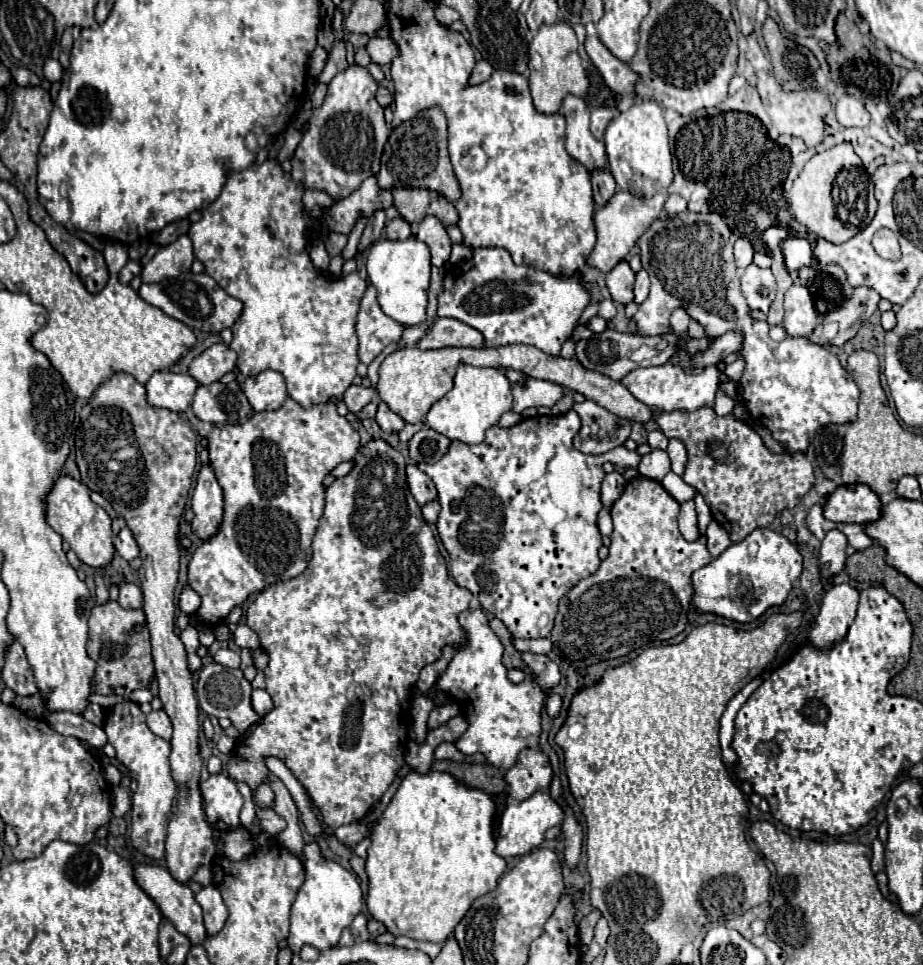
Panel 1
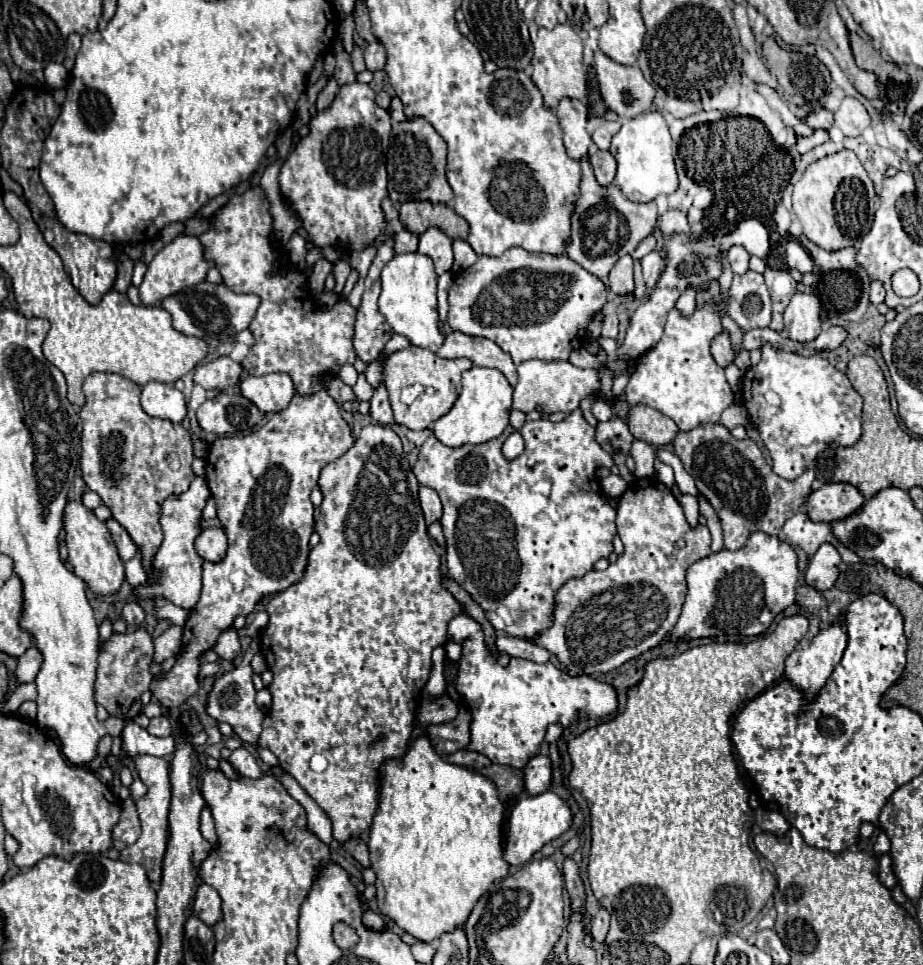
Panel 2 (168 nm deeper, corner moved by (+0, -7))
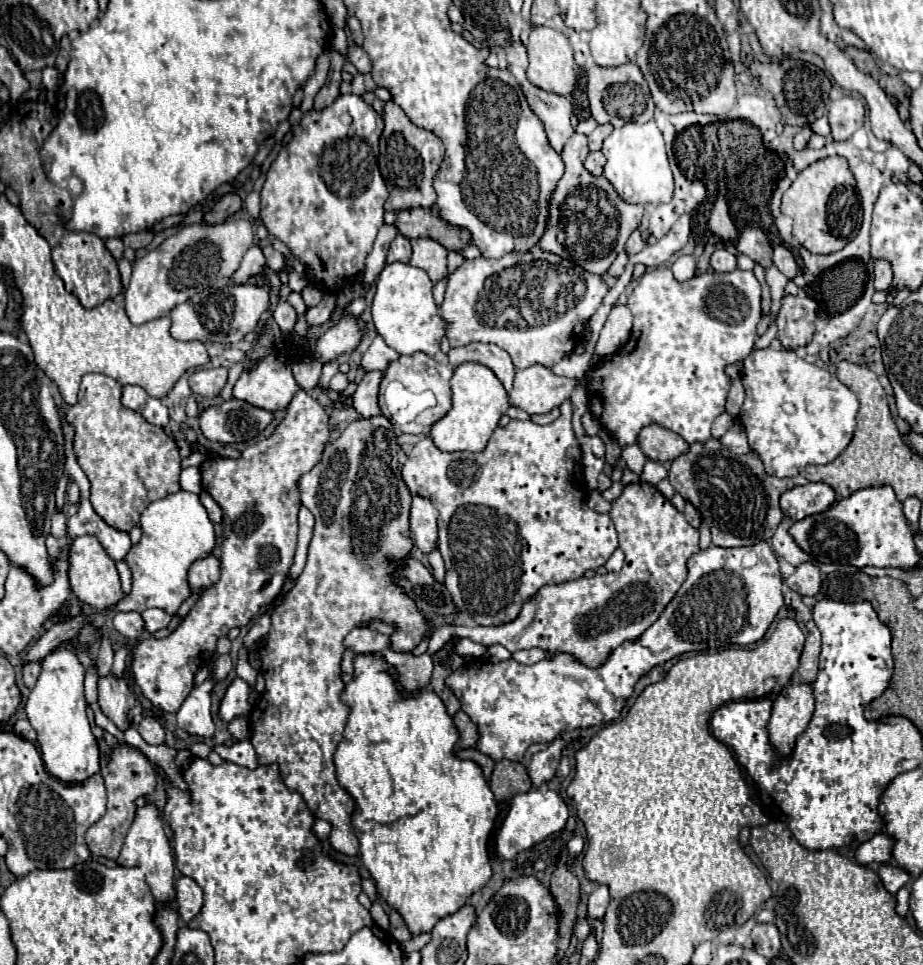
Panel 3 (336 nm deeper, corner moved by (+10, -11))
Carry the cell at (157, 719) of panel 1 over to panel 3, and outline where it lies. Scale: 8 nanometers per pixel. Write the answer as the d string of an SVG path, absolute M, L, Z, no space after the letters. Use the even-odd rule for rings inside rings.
M144 718L138 726L138 732L146 744L164 744L164 728L154 718Z

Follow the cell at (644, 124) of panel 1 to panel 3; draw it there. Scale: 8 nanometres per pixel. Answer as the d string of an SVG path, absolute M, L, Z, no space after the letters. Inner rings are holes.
M654 120L646 124L628 122L622 128L614 128L612 134L604 140L602 154L606 156L604 176L610 180L622 200L630 204L670 202L674 180L664 150L664 138Z

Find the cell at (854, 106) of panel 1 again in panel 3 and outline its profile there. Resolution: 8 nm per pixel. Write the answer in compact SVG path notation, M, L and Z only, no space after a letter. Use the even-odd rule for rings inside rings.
M832 88L830 92L831 104L828 120L832 128L832 138L840 142L840 140L848 140L852 132L864 124L864 104L852 96L839 98L839 91L836 89Z

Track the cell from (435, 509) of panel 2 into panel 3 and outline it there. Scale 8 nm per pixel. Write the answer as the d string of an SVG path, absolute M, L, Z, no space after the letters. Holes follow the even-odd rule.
M414 496L412 508L410 508L410 528L414 534L416 546L424 554L436 548L436 538L438 538L436 518L438 518L438 510L434 508L434 504L422 496Z

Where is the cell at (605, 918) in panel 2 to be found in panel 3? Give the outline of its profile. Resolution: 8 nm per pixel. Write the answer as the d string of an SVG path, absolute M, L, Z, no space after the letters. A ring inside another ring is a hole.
M598 886L590 898L588 898L588 918L594 918L594 920L602 920L604 918L604 912L606 912L606 906L608 906L608 888L606 886Z

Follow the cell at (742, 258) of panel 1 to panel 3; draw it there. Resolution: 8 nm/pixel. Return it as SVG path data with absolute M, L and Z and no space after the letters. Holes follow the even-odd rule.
M716 250L710 258L710 264L716 272L732 272L736 268L736 256L728 250Z

